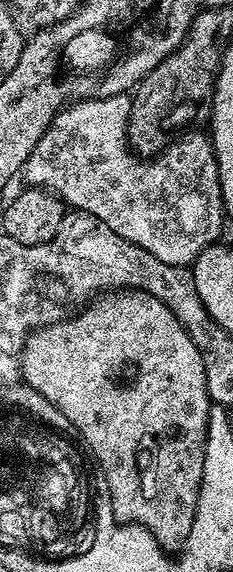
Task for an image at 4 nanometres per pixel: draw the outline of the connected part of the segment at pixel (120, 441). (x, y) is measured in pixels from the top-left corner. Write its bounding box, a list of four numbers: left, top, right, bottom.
[19,290,211,552]

